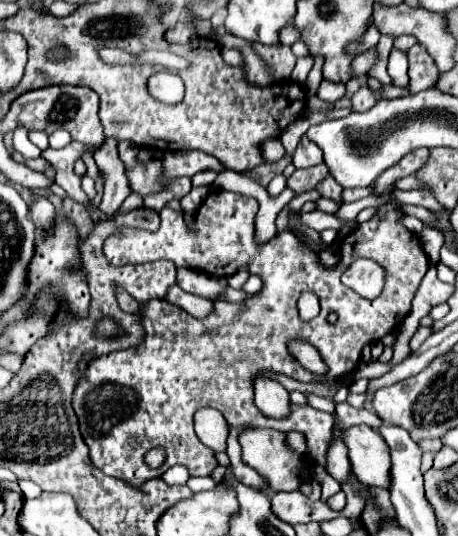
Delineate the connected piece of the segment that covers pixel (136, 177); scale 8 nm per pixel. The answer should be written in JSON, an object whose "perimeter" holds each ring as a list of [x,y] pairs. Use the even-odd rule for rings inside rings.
{"perimeter":[[[122,140],[120,142],[120,160],[124,162],[124,170],[126,170],[126,178],[128,178],[128,184],[130,184],[130,190],[140,194],[142,198],[148,196],[148,194],[156,194],[160,192],[160,188],[164,188],[164,184],[168,180],[174,180],[174,178],[182,176],[194,176],[196,172],[202,172],[202,170],[224,170],[224,166],[220,164],[220,160],[216,160],[214,156],[208,156],[204,152],[196,152],[196,150],[180,150],[180,152],[166,152],[162,158],[150,158],[146,162],[138,160],[138,154],[140,154],[142,146],[138,144],[132,144],[132,140]],[[146,192],[146,194],[142,194]]]}

